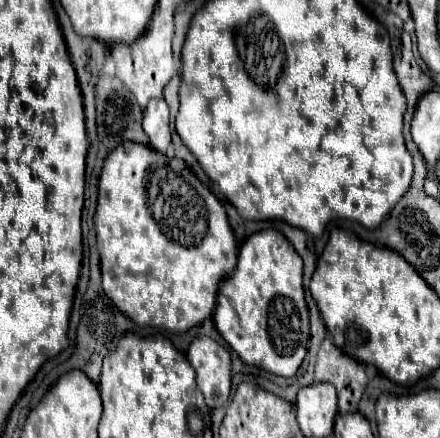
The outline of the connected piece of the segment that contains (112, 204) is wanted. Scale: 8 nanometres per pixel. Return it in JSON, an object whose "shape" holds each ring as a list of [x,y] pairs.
{"shape":[[[126,141],[126,145],[118,145],[118,149],[108,153],[108,157],[104,161],[104,167],[102,167],[102,173],[100,173],[98,207],[96,207],[96,213],[94,213],[94,227],[96,227],[96,245],[98,245],[98,253],[100,253],[104,293],[136,325],[140,325],[140,327],[162,327],[162,329],[172,331],[172,333],[184,333],[186,329],[192,329],[192,327],[200,325],[206,317],[212,315],[214,305],[216,305],[218,285],[220,285],[222,277],[234,269],[234,261],[238,257],[238,245],[236,245],[234,233],[230,229],[226,209],[214,197],[214,193],[198,181],[198,177],[186,167],[184,161],[168,159],[166,155],[152,149],[150,145],[134,145],[132,141]]]}

